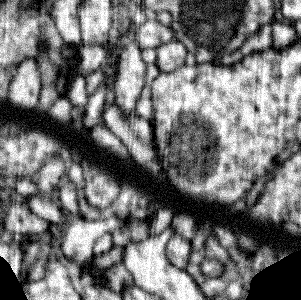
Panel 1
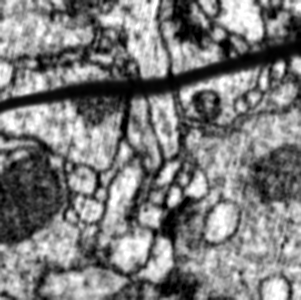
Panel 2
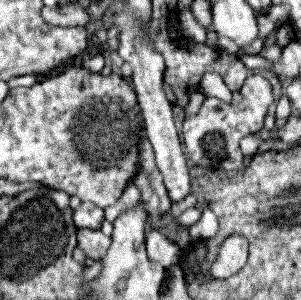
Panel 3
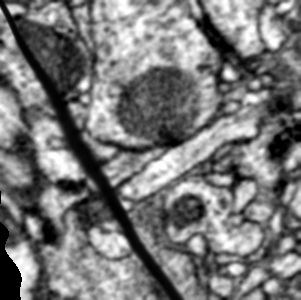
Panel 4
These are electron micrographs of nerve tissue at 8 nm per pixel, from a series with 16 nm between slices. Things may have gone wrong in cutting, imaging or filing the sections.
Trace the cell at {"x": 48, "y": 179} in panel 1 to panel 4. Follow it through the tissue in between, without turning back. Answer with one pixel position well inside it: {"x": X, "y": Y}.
{"x": 225, "y": 288}

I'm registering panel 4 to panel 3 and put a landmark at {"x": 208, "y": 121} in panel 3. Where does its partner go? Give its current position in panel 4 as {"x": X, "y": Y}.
{"x": 209, "y": 197}

